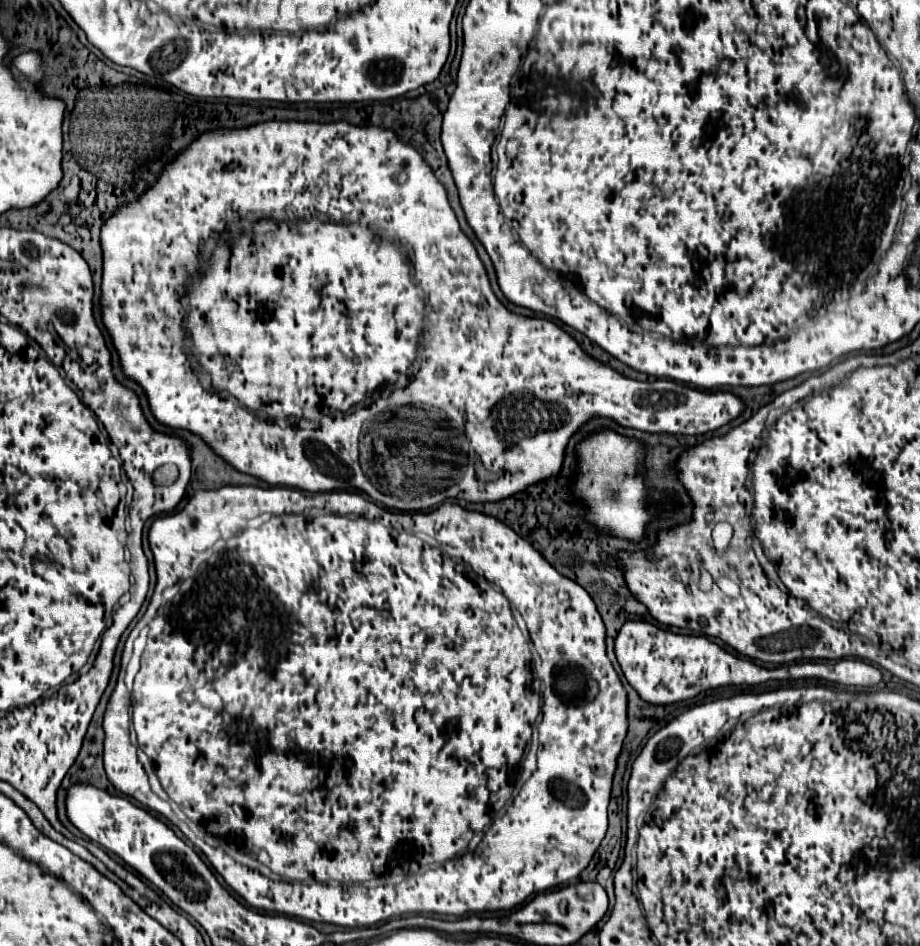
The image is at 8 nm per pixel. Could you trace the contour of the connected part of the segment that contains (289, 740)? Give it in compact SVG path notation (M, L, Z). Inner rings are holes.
M224 485L224 487L220 487L220 489L212 489L212 491L198 491L198 493L196 493L196 495L192 495L192 499L190 499L190 501L188 501L188 505L186 505L186 507L184 507L184 509L182 509L182 511L176 511L176 513L170 513L170 515L164 515L164 517L158 517L158 519L156 519L156 521L154 521L154 523L152 523L152 527L150 527L150 533L148 533L148 541L150 541L150 549L152 549L152 553L154 553L154 563L156 563L156 573L158 573L158 583L156 583L156 589L154 589L154 595L152 595L152 603L156 603L156 605L158 605L158 603L160 603L160 595L162 595L162 589L164 589L164 587L168 587L168 585L175 585L175 584L177 584L177 583L179 583L179 582L180 582L180 587L182 587L182 591L178 591L178 595L176 595L176 597L174 597L174 599L172 599L172 601L170 601L170 603L166 603L166 605L164 605L164 607L162 607L162 611L160 611L160 613L158 613L158 617L156 617L156 619L154 619L154 621L152 621L152 623L150 623L150 633L148 633L148 641L146 641L146 649L134 649L134 650L133 650L133 644L134 644L134 648L142 648L142 647L143 647L143 645L145 645L145 640L144 640L144 641L143 641L143 640L142 640L142 638L140 638L140 637L138 637L138 638L137 638L137 639L136 639L136 633L138 633L138 629L134 629L134 631L132 631L132 633L130 633L130 637L128 637L128 638L127 638L127 640L126 640L126 643L125 643L125 646L124 646L124 650L123 650L123 653L122 653L122 671L120 671L120 679L118 679L118 680L117 680L117 684L116 684L116 687L115 687L115 689L114 689L114 691L113 691L113 693L112 693L112 695L111 695L111 697L110 697L110 701L108 701L108 707L106 707L106 713L104 713L104 723L102 723L102 727L104 727L104 733L106 733L106 739L104 739L104 769L106 769L106 775L108 775L108 781L110 781L110 783L112 783L112 785L114 785L114 787L116 787L116 789L118 789L118 791L120 791L120 793L124 793L124 795L128 795L128 797L134 797L134 799L136 799L136 801L138 801L138 803L142 803L142 805L148 805L148 807L150 807L150 809L154 809L154 811L158 811L158 813L160 813L160 815L164 815L164 817L168 817L168 821L170 821L170 822L171 822L171 823L174 823L174 825L176 825L176 827L178 827L178 829L180 829L180 831L182 831L182 833L184 833L184 835L186 835L186 837L188 837L188 839L190 839L190 841L192 841L192 843L194 843L194 845L196 845L196 847L198 847L198 849L200 849L200 851L202 851L202 853L204 853L204 855L206 855L206 857L208 857L208 861L210 861L210 865L212 865L212 867L214 867L214 869L216 869L216 873L220 873L220 875L222 875L222 879L224 879L224 881L226 881L226 883L228 883L228 885L230 885L230 887L232 887L232 889L234 889L234 891L236 891L236 893L238 893L238 895L240 895L240 897L242 897L242 899L244 899L244 901L246 901L246 903L248 903L248 905L250 905L250 907L254 907L254 909L262 909L262 911L270 911L270 913L282 913L282 915L288 915L288 917L300 917L300 919L304 919L304 921L314 921L314 923L332 923L332 925L338 925L338 927L370 927L370 925L374 925L374 923L378 923L378 921L386 921L386 919L390 919L390 917L400 917L400 915L408 915L408 913L436 913L436 915L452 915L452 917L468 917L468 915L474 915L474 913L484 913L484 911L508 911L508 909L512 909L512 907L516 907L516 905L520 905L520 903L524 903L524 899L528 899L528 897L530 897L530 895L534 895L534 893L540 893L540 891L546 891L546 889L552 889L552 887L558 887L558 885L562 885L562 883L566 883L566 881L570 881L570 879L574 879L574 877L578 877L578 875L580 875L580 873L582 873L582 871L584 871L584 869L586 869L586 867L588 867L588 863L590 863L590 861L592 861L592 857L594 857L594 853L596 853L596 849L598 849L598 847L600 847L600 843L602 843L602 839L604 839L604 835L606 835L606 827L608 827L608 801L610 801L610 789L612 789L612 779L614 779L614 771L616 771L616 759L618 759L618 755L620 755L620 749L622 749L622 743L624 743L624 737L626 737L626 731L628 731L628 695L626 695L626 691L624 691L624 687L622 687L622 681L620 681L620 677L616 677L616 671L614 671L614 667L612 667L612 663L610 663L610 659L608 659L608 655L606 655L606 641L604 641L604 639L606 639L606 627L604 627L604 621L602 621L602 617L600 617L600 613L598 613L598 609L596 609L596 605L594 605L594 601L592 601L592 597L590 597L590 595L588 595L588 591L584 591L584 589L580 589L580 585L576 585L576 581L568 581L568 577L560 577L560 573L556 573L556 569L552 569L552 565L548 565L548 561L544 561L544 557L540 557L540 553L538 553L538 551L536 551L536 549L534 549L534 547L532 547L532 545L530 545L530 543L528 543L528 541L524 541L524 539L522 539L522 537L520 537L520 535L518 535L518 533L514 533L514 531L512 531L512 529L510 529L510 527L508 527L508 525L506 525L506 523L502 523L502 521L498 521L498 519L494 519L494 517L490 517L490 515L484 515L484 513L478 513L478 511L468 511L468 509L464 509L464 507L460 507L460 505L456 505L456 503L444 503L444 505L440 505L440 507L438 507L438 509L434 509L434 511L430 511L430 513L402 513L402 511L390 511L390 509L384 509L384 507L380 507L380 505L376 505L376 503L374 503L374 501L370 501L370 499L366 499L366 497L364 497L364 495L362 495L362 493L348 493L348 491L330 491L330 493L318 493L318 495L312 495L312 497L306 497L306 495L304 495L304 493L300 493L300 491L296 491L296 489L292 489L292 487L258 487L258 485ZM229 541L232 541L232 545L234 545L234 551L232 551L232 549L230 549L230 551L228 551L228 547L227 547L227 546L226 546L226 544L227 544L227 543L228 543L228 542L229 542ZM512 601L520 601L520 613L522 613L522 617L524 617L524 621L526 621L526 625L528 625L528 631L530 631L530 637L532 637L532 643L534 643L534 647L536 647L536 651L538 651L538 653L540 653L540 659L542 659L542 665L540 665L540 669L538 669L538 675L540 675L540 679L542 679L542 681L544 681L544 685L546 685L546 691L544 691L544 707L542 707L542 715L544 715L544 717L542 717L542 723L540 723L540 725L538 725L538 731L540 731L540 747L538 747L538 769L536 769L536 771L534 771L534 773L532 773L532 777L530 777L530 779L528 779L528 781L526 781L526 783L524 783L524 785L522 785L522 789L520 789L520 793L518 793L518 797L514 797L514 777L516 777L516 773L518 773L518 771L520 771L520 767L522 767L522 765L524 765L524 761L526 761L526 757L528 757L528 751L530 751L530 737L532 737L532 729L534 729L534 725L536 725L536 717L538 717L538 713L540 713L540 695L538 695L538 693L536 693L536 689L534 689L534 685L532 685L532 669L530 669L530 661L532 661L532 659L530 659L530 657L528 657L528 655L530 655L530 649L528 649L528 641L526 641L526 639L524 639L524 635L522 635L522 631L520 631L520 629L518 629L518 625L516 625L516 621L514 621L514 617L512 617L512 611L510 611L510 607L508 607L508 603L512 603ZM124 682L125 682L125 683L126 683L126 686L127 686L127 688L128 688L128 690L129 690L129 691L131 691L131 690L132 690L132 713L134 713L134 728L133 728L133 727L130 727L130 728L129 728L129 731L130 731L130 737L128 737L128 709L130 709L130 693L128 693L128 691L126 691L126 687L124 687ZM136 737L138 737L138 745L140 745L140 749L142 749L142 751L144 751L144 753L146 753L146 755L148 755L148 757L150 757L150 761L152 761L152 763L154 763L154 769L156 769L156 775L158 775L158 781L159 781L159 785L150 785L150 783L149 783L149 778L148 778L148 775L147 775L147 774L146 774L146 772L145 772L145 770L144 770L144 767L142 767L142 763L140 763L140 761L138 761L138 757L136 757L136 747L134 747L134 745L132 745L132 743L136 743ZM512 797L514 797L514 803L512 803L512 805L510 805L510 811L506 811L506 813L504 813L504 815L502 815L502 817L498 817L498 813L496 813L496 811L500 811L500 809L502 809L502 807L504 807L504 805L506 805L506 803L508 803L508 801L510 801L510 799L512 799ZM478 833L482 833L482 839L480 839L480 843L478 843L478 847L476 847L476 849L474 849L474 851L472 851L472 853L470 853L470 857L464 857L464 855L462 855L462 853L464 853L464 851L466 851L466 849L468 849L468 845L470 845L470 841L472 841L472 839L474 839L474 835L478 835ZM248 861L256 861L256 863L262 863L262 865L266 865L266 867L268 867L268 869L270 869L270 871L272 871L272 873L274 873L274 877L278 877L278 879L272 879L272 877L266 877L266 875L264 875L264 873L248 873L248 871L250 871L250 867L248 867ZM370 881L384 881L384 885L382 885L382 887L380 887L380 885L376 885L376 887L368 887L368 885L370 885Z

